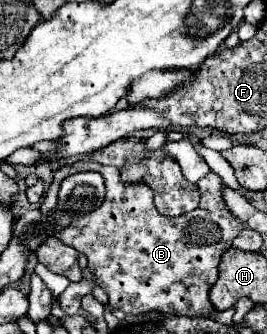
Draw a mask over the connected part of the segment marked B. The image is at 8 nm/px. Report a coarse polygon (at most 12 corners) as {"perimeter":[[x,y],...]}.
{"perimeter":[[115,166],[106,201],[58,239],[88,257],[108,305],[208,317],[220,257],[244,229],[204,177],[198,207],[164,217]]}

